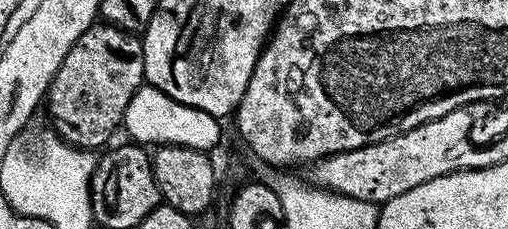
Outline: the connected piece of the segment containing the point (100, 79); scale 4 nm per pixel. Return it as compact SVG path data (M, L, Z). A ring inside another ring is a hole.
M93 24L89 30L82 32L82 36L78 36L70 52L66 52L66 60L62 60L54 80L48 86L46 110L48 106L48 114L56 125L55 133L73 148L95 151L96 146L107 147L112 142L112 133L121 129L131 97L145 82L143 41L135 33L116 26Z

